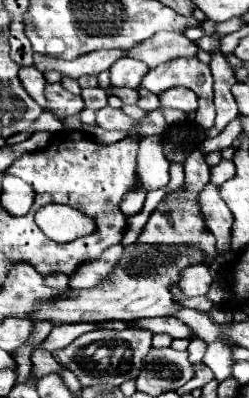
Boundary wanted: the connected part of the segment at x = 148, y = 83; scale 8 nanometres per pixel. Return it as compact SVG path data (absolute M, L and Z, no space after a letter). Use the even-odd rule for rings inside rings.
M197 57L173 59L165 65L151 69L145 75L145 81L141 83L141 87L149 89L155 95L173 85L183 85L197 93L199 107L195 123L201 125L203 129L211 129L215 123L215 107L213 107L213 77L209 65L201 63Z

